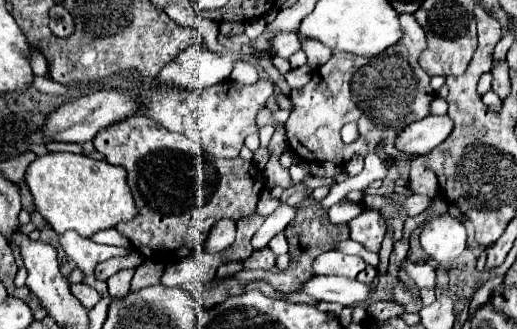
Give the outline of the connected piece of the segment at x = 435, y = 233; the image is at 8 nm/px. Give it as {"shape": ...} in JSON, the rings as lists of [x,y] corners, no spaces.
{"shape":[[[450,214],[436,216],[424,224],[420,244],[434,262],[448,264],[466,248],[466,228]]]}

